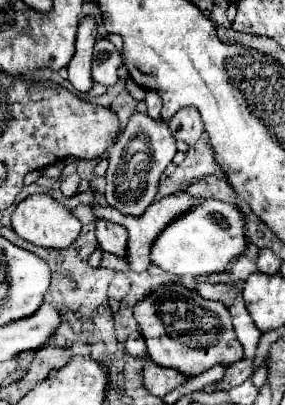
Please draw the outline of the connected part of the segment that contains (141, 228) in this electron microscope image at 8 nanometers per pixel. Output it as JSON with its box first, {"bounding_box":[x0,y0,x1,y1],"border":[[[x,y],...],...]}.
{"bounding_box":[92,192,200,272],"border":[[[176,192],[176,194],[172,194],[172,196],[164,196],[164,198],[160,198],[158,202],[154,202],[154,204],[146,210],[146,214],[140,216],[140,218],[124,216],[124,214],[120,214],[118,210],[110,206],[92,206],[92,210],[97,218],[104,218],[110,222],[122,224],[122,226],[128,230],[128,256],[126,256],[126,262],[128,262],[130,270],[134,270],[134,272],[144,272],[144,270],[148,270],[148,266],[152,264],[152,260],[150,260],[152,240],[156,240],[156,236],[160,236],[160,232],[170,224],[170,220],[176,220],[176,216],[182,216],[186,210],[196,208],[196,204],[200,204],[200,198],[190,196],[188,192]]]}

